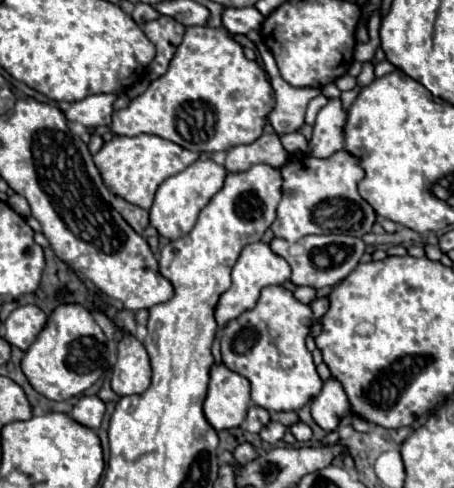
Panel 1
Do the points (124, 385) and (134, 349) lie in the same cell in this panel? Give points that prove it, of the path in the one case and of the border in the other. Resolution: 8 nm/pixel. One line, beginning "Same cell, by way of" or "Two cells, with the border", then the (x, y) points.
Same cell, by way of (130, 376), (144, 359)

